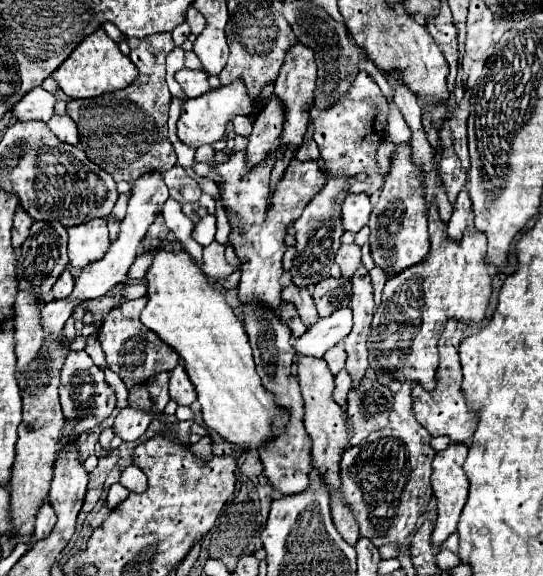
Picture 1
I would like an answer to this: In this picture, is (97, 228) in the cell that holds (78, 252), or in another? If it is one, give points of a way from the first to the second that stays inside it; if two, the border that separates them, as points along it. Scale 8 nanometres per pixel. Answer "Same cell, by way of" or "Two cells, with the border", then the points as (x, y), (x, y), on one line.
Same cell, by way of (91, 243)

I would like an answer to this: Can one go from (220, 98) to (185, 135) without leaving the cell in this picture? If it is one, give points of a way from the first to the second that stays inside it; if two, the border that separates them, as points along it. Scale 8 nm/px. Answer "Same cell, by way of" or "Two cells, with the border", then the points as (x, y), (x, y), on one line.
Same cell, by way of (204, 119)

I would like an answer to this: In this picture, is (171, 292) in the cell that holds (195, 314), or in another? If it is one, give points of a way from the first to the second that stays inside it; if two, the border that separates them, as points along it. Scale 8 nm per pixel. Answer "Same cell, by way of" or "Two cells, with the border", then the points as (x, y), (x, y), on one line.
Same cell, by way of (185, 300)

